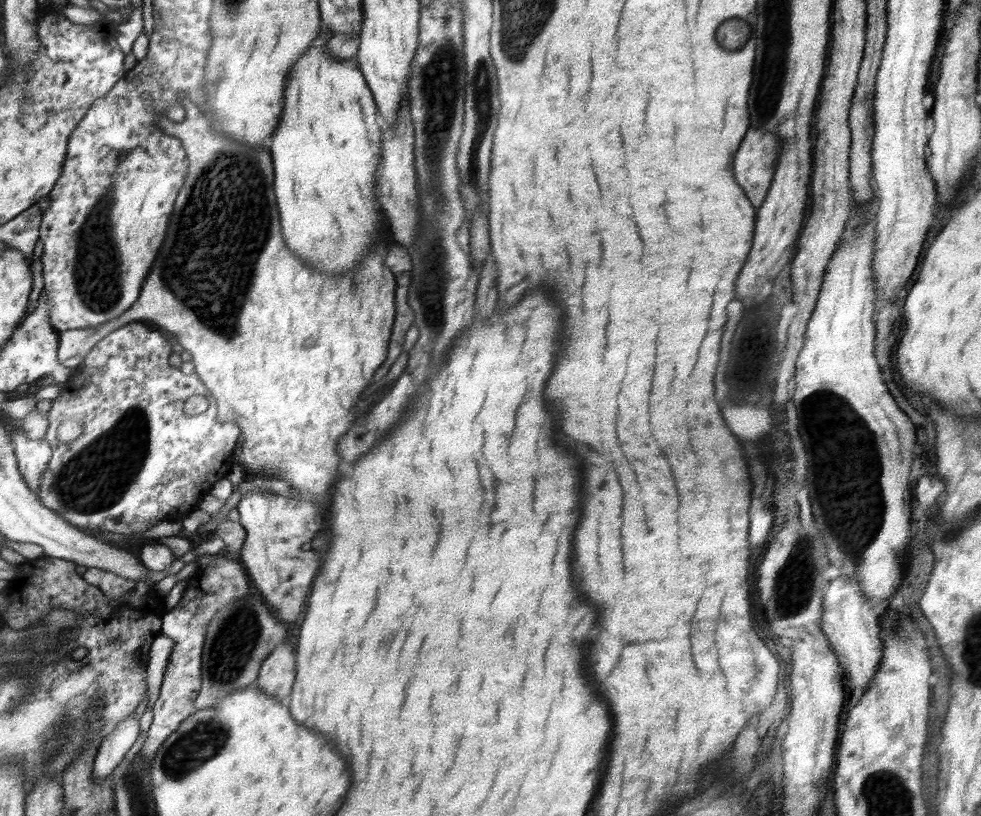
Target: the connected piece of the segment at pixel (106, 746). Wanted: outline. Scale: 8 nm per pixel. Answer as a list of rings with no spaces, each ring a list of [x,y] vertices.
[[[132,715],[122,719],[118,727],[106,735],[97,748],[96,758],[93,764],[92,777],[96,781],[104,781],[112,778],[112,771],[124,760],[124,755],[132,746],[140,734],[140,721]]]

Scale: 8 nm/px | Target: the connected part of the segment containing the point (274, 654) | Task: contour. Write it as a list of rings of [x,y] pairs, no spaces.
[[[286,640],[266,657],[253,684],[276,699],[284,699],[291,695],[292,685],[297,674],[296,668],[294,646],[292,646],[292,642]]]

